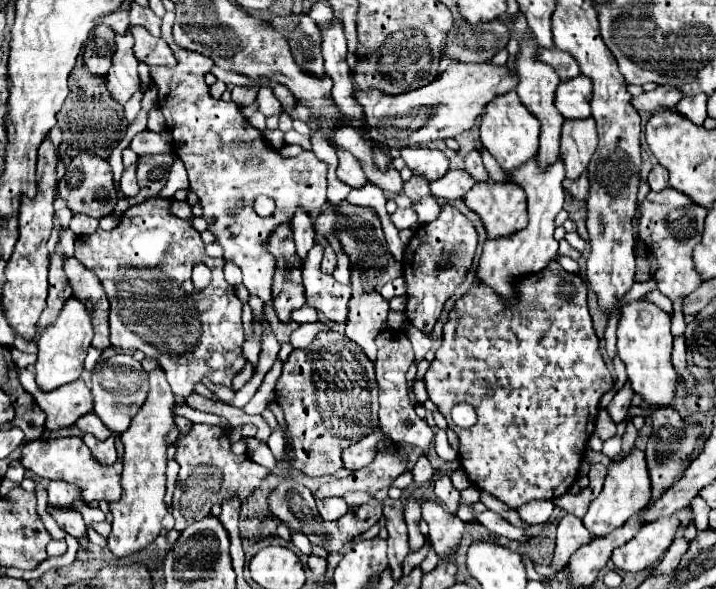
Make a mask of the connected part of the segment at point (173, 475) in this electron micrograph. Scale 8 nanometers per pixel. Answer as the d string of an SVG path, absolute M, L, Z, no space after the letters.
M174 459L167 462L167 494L165 494L165 504L167 504L167 508L171 508L171 502L173 502L173 490L175 490L175 486L178 486L177 477L179 468L179 464Z

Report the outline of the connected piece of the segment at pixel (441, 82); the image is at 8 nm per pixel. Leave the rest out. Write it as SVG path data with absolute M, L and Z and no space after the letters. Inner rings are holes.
M459 62L459 64L449 66L449 70L443 72L435 82L431 82L419 90L403 92L397 96L389 96L389 94L377 92L377 90L353 90L353 98L363 108L363 122L359 126L363 126L367 130L367 138L373 142L385 144L389 148L403 148L403 146L425 146L435 140L455 138L457 134L473 128L475 120L481 116L481 110L485 108L485 104L489 104L489 100L493 100L499 94L511 92L515 88L517 88L517 76L509 74L507 66L495 66L489 62L487 64L461 64Z

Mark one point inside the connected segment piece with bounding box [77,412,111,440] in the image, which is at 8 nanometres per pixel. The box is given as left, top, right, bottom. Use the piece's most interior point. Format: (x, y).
(90, 423)

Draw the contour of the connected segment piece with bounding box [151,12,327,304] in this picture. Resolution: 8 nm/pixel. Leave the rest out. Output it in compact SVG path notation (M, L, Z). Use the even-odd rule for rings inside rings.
M167 12L163 16L161 38L169 44L179 64L175 68L151 68L151 76L159 88L161 112L171 122L175 154L185 164L191 190L201 198L203 218L223 246L225 260L233 260L243 270L243 284L267 304L271 300L271 278L277 268L275 256L267 252L267 240L277 226L291 226L297 208L311 212L311 208L321 208L327 202L327 166L313 152L301 152L287 160L281 158L277 150L269 148L261 132L245 120L235 102L211 98L205 74L211 70L213 60L177 46L171 32L173 24L175 12ZM259 194L271 196L277 202L273 216L259 218L253 212L253 200Z

